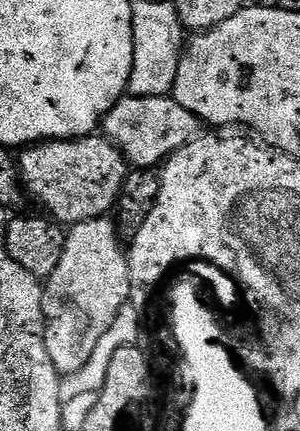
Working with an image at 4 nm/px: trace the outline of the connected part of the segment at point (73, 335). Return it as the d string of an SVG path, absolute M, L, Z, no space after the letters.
M106 217L73 224L66 231L66 244L60 257L60 265L56 265L49 279L45 280L42 293L42 308L46 318L46 348L59 376L76 373L76 369L88 362L88 357L92 357L92 349L96 349L100 337L108 333L118 314L127 306L126 298L132 290L130 260L127 248L121 247L118 239L120 240L120 232L117 226Z

